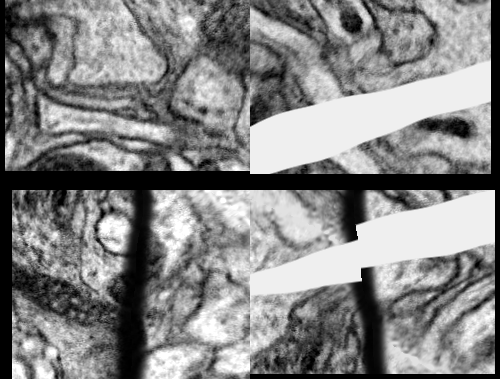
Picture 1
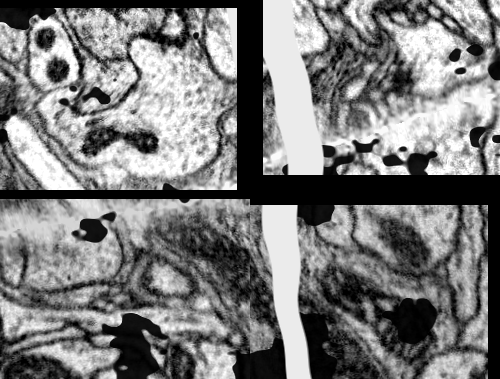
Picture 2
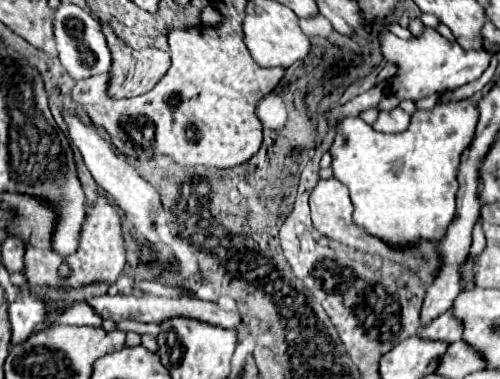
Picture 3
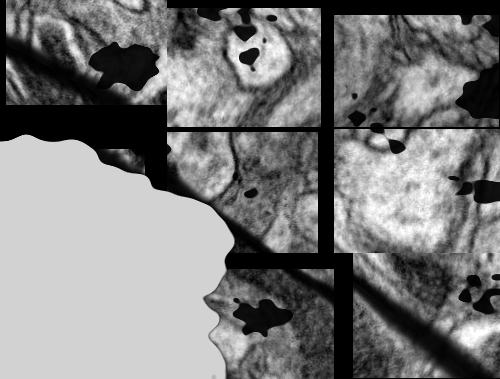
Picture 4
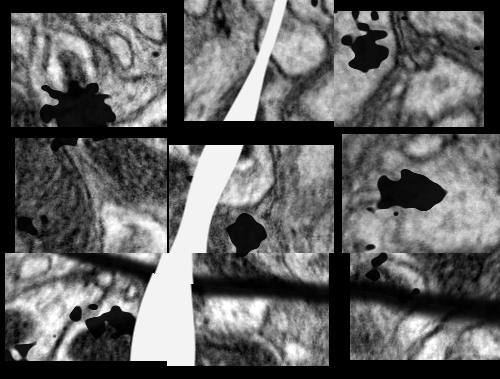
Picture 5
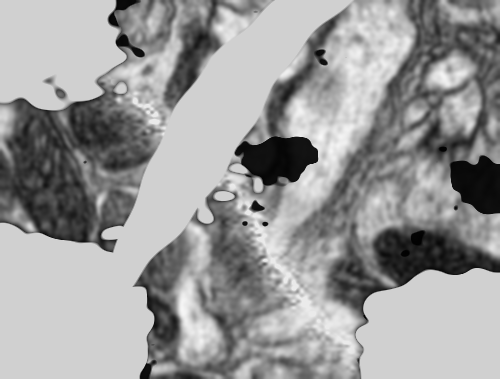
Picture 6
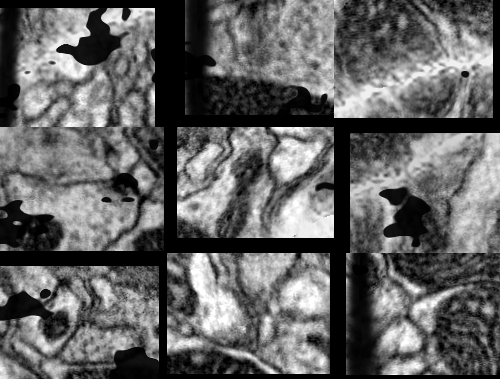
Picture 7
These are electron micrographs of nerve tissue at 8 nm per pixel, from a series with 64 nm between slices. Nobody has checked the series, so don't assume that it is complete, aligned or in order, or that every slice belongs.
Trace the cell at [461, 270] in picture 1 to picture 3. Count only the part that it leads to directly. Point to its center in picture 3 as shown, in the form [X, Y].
[493, 36]

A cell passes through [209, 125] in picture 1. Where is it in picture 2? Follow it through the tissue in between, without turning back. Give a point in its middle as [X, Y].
[167, 279]

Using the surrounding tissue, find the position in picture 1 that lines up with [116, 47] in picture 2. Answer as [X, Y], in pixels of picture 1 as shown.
[408, 0]

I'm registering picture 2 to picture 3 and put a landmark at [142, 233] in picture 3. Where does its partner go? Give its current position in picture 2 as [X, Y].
[129, 240]

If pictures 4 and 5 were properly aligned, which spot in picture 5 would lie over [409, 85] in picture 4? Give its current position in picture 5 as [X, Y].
[416, 89]

